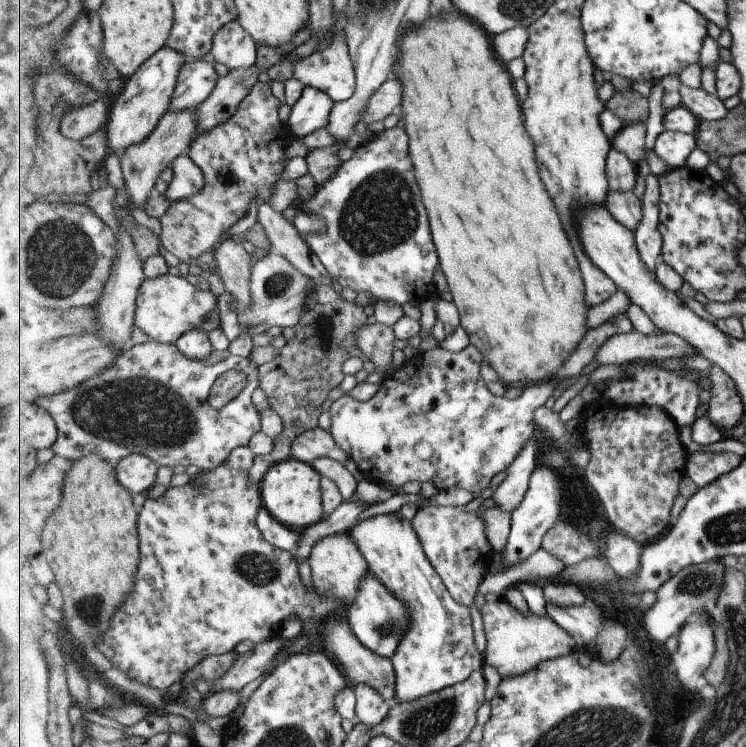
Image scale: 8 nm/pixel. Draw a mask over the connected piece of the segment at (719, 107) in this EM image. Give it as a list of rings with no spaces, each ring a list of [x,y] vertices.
[[[683,84],[680,87],[680,94],[682,106],[697,117],[699,122],[716,122],[722,120],[728,114],[725,102],[703,88],[693,89]]]

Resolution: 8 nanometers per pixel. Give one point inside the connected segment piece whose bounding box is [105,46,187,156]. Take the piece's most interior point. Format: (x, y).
(135, 113)

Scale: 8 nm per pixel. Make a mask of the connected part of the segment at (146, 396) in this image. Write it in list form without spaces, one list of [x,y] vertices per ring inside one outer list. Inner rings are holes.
[[[149,340],[145,344],[131,344],[124,348],[120,357],[103,373],[98,373],[79,387],[37,398],[33,403],[48,411],[56,423],[58,438],[51,448],[58,457],[79,461],[95,454],[115,466],[123,458],[140,453],[151,458],[160,467],[195,465],[207,473],[215,471],[220,464],[228,461],[238,447],[248,446],[249,440],[257,432],[262,432],[259,410],[251,400],[251,394],[257,387],[260,387],[258,366],[249,362],[248,357],[233,355],[229,348],[224,351],[214,350],[206,359],[192,360],[182,354],[175,343],[164,344]],[[227,370],[247,374],[247,386],[220,410],[215,410],[207,402],[209,384]]]

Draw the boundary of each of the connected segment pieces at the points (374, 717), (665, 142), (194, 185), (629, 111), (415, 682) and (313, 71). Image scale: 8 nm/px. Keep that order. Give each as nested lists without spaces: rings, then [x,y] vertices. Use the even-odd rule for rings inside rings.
[[[367,684],[355,685],[357,721],[374,726],[384,722],[391,706]]]
[[[663,131],[656,138],[654,152],[671,170],[687,165],[687,158],[698,148],[696,136],[682,131]]]
[[[189,154],[177,158],[171,168],[174,171],[174,180],[165,194],[168,202],[195,197],[206,188],[205,174]]]
[[[617,90],[605,104],[625,126],[645,122],[649,118],[649,100],[639,90]]]
[[[399,512],[366,519],[351,536],[368,560],[369,571],[404,603],[412,614],[412,625],[392,657],[396,668],[398,703],[415,701],[464,682],[485,665],[485,656],[475,646],[469,608],[456,602],[424,552],[411,520]]]
[[[337,36],[337,40],[324,51],[313,52],[307,58],[296,62],[293,77],[305,87],[317,88],[326,93],[335,103],[352,98],[357,91],[356,68],[352,62],[346,36]]]

